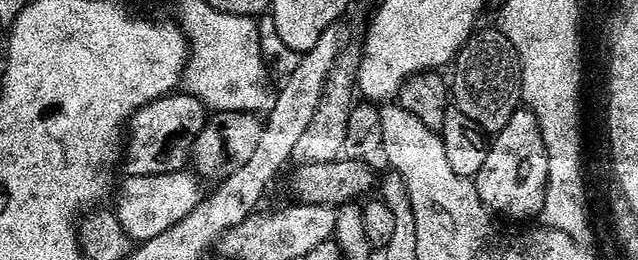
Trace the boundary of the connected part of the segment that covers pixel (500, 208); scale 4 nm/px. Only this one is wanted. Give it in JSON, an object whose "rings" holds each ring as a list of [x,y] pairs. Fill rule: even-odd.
{"rings":[[[515,118],[506,121],[506,125],[491,136],[488,143],[486,161],[474,177],[476,192],[482,205],[493,216],[505,215],[508,219],[528,219],[539,216],[544,204],[544,190],[548,180],[548,158],[546,145],[539,137],[516,139]]]}

